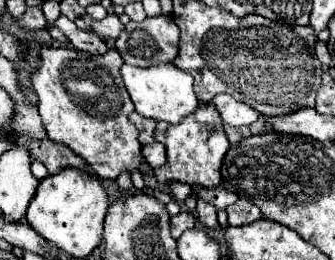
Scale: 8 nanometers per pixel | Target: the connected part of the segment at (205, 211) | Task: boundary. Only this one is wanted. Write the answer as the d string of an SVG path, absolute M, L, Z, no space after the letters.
M198 199L198 207L196 207L196 213L198 213L198 221L208 229L208 231L220 231L220 223L218 223L218 217L216 217L216 209L214 205Z

